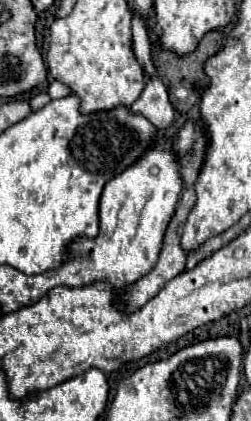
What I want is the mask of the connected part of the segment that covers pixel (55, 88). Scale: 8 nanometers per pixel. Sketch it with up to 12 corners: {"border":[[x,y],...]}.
{"border":[[51,81],[49,91],[51,99],[61,99],[69,95],[65,83]]}

